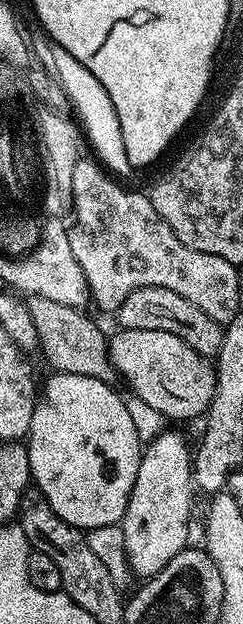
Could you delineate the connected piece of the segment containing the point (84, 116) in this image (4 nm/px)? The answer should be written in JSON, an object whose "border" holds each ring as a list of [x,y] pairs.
{"border":[[[36,30],[35,47],[33,43],[33,51],[39,54],[39,59],[47,67],[52,67],[53,75],[58,80],[60,86],[63,87],[65,94],[71,100],[74,114],[79,114],[78,122],[81,124],[82,130],[91,138],[91,143],[95,146],[98,162],[102,164],[108,172],[114,173],[116,176],[132,174],[133,168],[129,157],[125,157],[125,141],[121,141],[121,125],[117,121],[117,113],[113,109],[113,101],[109,101],[109,93],[105,93],[105,89],[101,85],[101,81],[97,81],[97,77],[93,77],[93,73],[89,73],[89,69],[85,69],[85,65],[81,65],[68,53],[60,43],[56,43],[46,31]]]}

